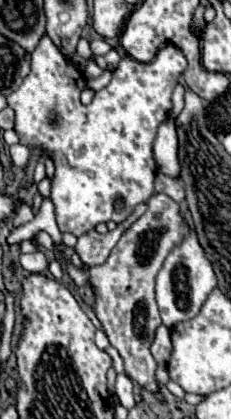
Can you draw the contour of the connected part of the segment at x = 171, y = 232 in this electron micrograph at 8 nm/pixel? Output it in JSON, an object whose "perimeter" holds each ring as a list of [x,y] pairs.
{"perimeter":[[[154,194],[148,200],[148,210],[126,228],[112,248],[104,264],[90,266],[88,278],[94,292],[94,312],[100,320],[110,344],[118,350],[124,360],[126,374],[138,382],[144,390],[152,392],[160,402],[160,384],[156,382],[156,360],[152,358],[150,346],[154,342],[156,330],[160,328],[160,312],[154,298],[156,274],[162,268],[168,252],[190,234],[182,214],[180,204],[166,194]]]}

